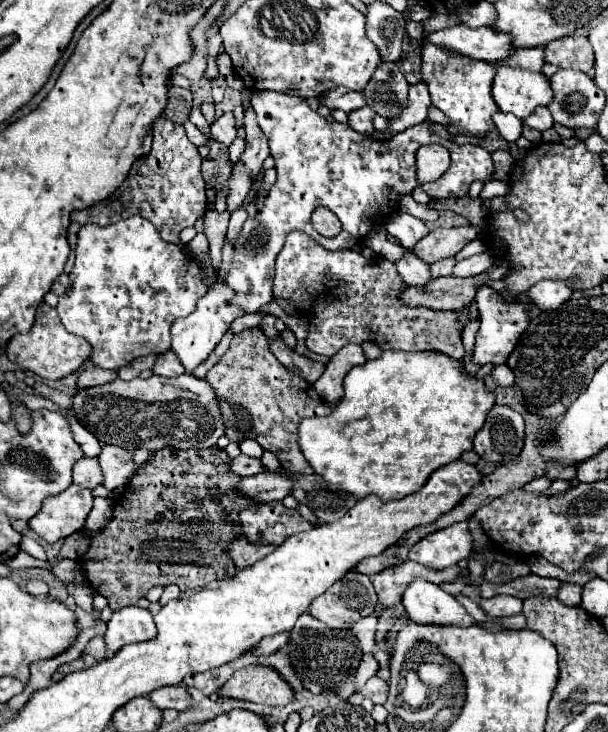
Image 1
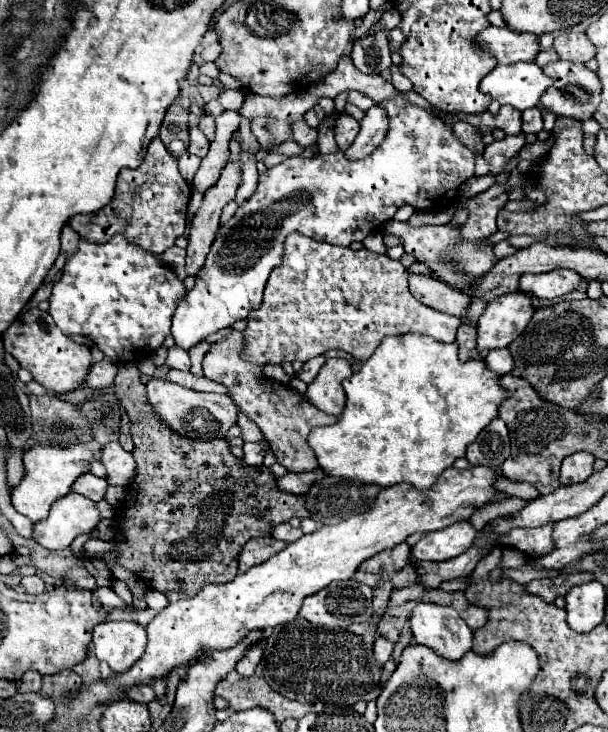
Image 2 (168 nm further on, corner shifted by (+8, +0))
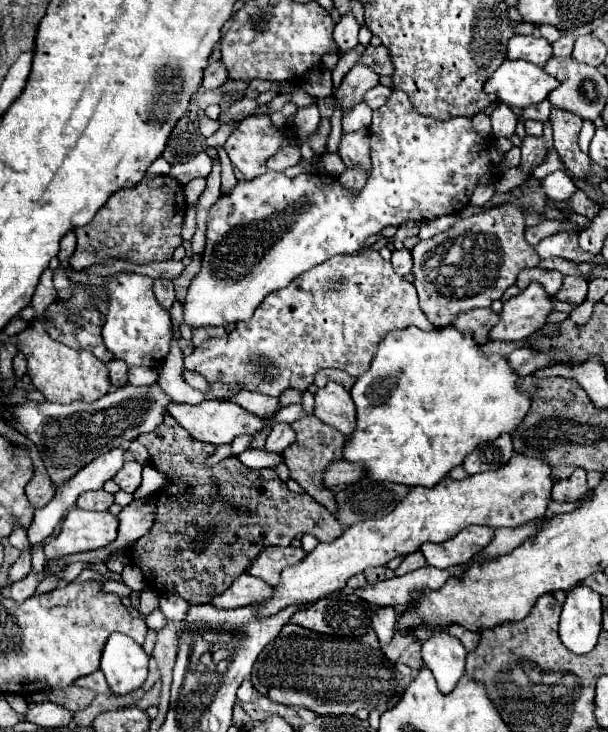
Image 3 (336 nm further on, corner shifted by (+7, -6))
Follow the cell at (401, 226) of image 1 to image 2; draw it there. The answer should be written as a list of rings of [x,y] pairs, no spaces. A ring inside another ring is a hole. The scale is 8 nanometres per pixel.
[[[389,220],[383,226],[383,234],[393,234],[401,240],[405,252],[415,254],[419,262],[425,262],[431,270],[433,276],[443,280],[447,286],[457,288],[459,284],[467,284],[467,280],[471,280],[471,276],[479,276],[479,272],[487,272],[487,268],[491,264],[495,264],[495,256],[493,256],[493,246],[487,246],[485,240],[477,240],[475,244],[455,244],[455,236],[457,236],[457,228],[451,228],[449,224],[445,226],[411,226],[407,222],[399,222],[399,220]]]

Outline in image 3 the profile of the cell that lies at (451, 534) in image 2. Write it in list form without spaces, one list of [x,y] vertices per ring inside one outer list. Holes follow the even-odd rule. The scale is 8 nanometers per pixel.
[[[468,526],[458,536],[454,536],[448,542],[442,544],[424,544],[420,550],[428,564],[434,568],[448,568],[448,566],[460,566],[472,560],[478,550],[484,550],[488,542],[492,542],[492,528],[488,526]]]

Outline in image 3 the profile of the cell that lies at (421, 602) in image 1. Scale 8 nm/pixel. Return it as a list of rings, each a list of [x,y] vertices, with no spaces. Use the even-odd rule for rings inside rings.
[[[436,630],[432,632],[430,640],[422,644],[422,660],[424,666],[432,670],[438,682],[438,690],[442,694],[448,694],[464,676],[466,650],[448,632]]]

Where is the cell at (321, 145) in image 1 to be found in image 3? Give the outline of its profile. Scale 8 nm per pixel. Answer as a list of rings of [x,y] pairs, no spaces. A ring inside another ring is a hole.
[[[394,90],[392,100],[388,100],[380,110],[374,110],[372,114],[372,124],[368,128],[370,132],[370,156],[372,156],[372,176],[368,178],[366,186],[362,188],[362,192],[352,198],[350,192],[344,190],[344,186],[338,182],[338,178],[326,176],[326,174],[300,174],[296,178],[288,178],[282,172],[272,172],[268,170],[264,176],[258,176],[250,182],[238,182],[230,194],[220,196],[214,206],[210,208],[210,216],[208,216],[208,228],[206,228],[206,248],[202,252],[202,268],[200,272],[194,276],[194,280],[190,282],[188,288],[188,296],[184,302],[184,324],[198,328],[198,326],[228,326],[228,324],[236,324],[238,320],[248,320],[252,318],[254,310],[258,308],[258,304],[272,292],[288,286],[296,276],[300,276],[302,272],[314,268],[316,264],[322,264],[324,260],[336,256],[336,254],[356,254],[360,250],[360,246],[364,244],[364,240],[372,234],[378,234],[382,228],[386,226],[400,226],[408,220],[414,222],[424,222],[424,220],[434,220],[438,216],[446,216],[446,214],[458,214],[462,212],[468,204],[470,204],[470,196],[478,184],[478,180],[482,176],[489,175],[498,177],[501,173],[500,165],[504,159],[505,153],[498,150],[496,142],[492,142],[490,138],[482,138],[474,128],[472,128],[472,120],[466,116],[460,116],[456,120],[448,120],[448,122],[436,122],[434,118],[424,118],[422,114],[416,114],[416,110],[412,110],[412,104],[408,102],[408,96],[404,92]]]

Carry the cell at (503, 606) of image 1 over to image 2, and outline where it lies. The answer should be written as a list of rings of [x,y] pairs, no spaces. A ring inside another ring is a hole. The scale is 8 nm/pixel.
[[[469,604],[469,608],[463,610],[461,614],[463,614],[463,620],[467,622],[467,626],[471,626],[471,630],[475,630],[475,628],[485,626],[485,622],[487,622],[487,614],[489,614],[489,612],[487,612],[487,608]]]

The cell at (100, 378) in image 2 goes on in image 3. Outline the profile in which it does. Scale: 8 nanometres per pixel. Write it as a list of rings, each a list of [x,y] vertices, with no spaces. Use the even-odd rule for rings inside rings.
[[[110,360],[108,362],[108,368],[110,368],[110,380],[112,380],[112,388],[118,388],[118,386],[124,386],[128,384],[128,366],[124,364],[124,360]]]

